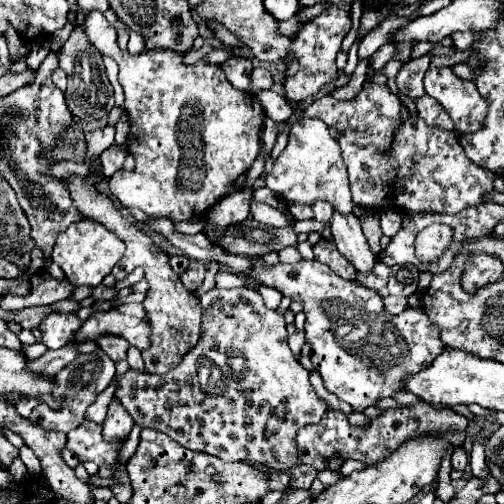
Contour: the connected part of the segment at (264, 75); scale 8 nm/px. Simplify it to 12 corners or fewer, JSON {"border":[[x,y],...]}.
{"border":[[256,68],[250,76],[250,90],[270,90],[274,80],[264,68]]}

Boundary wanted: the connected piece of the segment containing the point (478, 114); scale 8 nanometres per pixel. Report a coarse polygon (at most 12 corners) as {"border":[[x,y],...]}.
{"border":[[430,68],[424,90],[460,132],[476,132],[488,106],[472,82]]}

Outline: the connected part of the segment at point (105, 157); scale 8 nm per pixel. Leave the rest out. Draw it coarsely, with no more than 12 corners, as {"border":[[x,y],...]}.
{"border":[[116,144],[100,156],[104,176],[124,166],[126,152]]}

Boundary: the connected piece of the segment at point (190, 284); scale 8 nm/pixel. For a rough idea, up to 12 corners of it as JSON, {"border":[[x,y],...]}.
{"border":[[190,260],[180,276],[184,288],[194,292],[202,286],[206,266]]}

